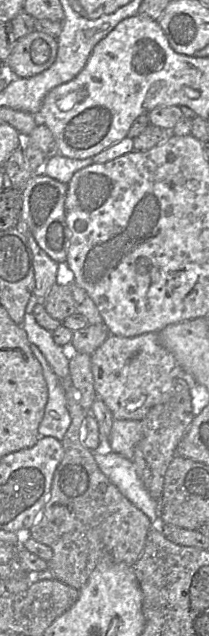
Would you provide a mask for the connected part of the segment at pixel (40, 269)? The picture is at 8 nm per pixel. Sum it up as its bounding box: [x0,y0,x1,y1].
[16,223,59,298]

